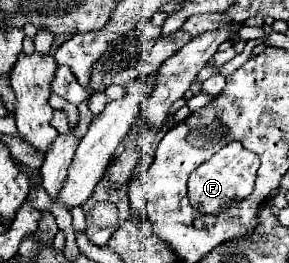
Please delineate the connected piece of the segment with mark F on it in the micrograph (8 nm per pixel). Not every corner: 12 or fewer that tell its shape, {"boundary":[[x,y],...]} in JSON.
{"boundary":[[231,141],[189,177],[205,213],[251,195],[259,159]]}

